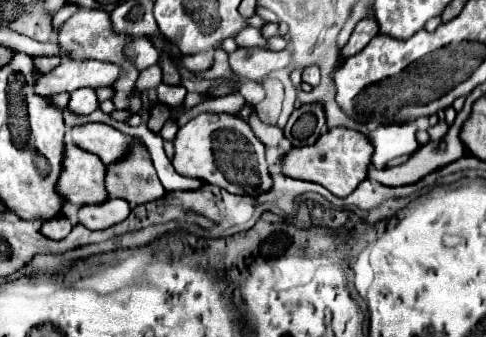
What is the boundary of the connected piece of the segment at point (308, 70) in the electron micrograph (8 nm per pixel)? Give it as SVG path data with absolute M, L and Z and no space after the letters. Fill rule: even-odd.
M317 64L305 66L303 68L303 82L311 84L311 86L317 86L321 82L321 68Z

